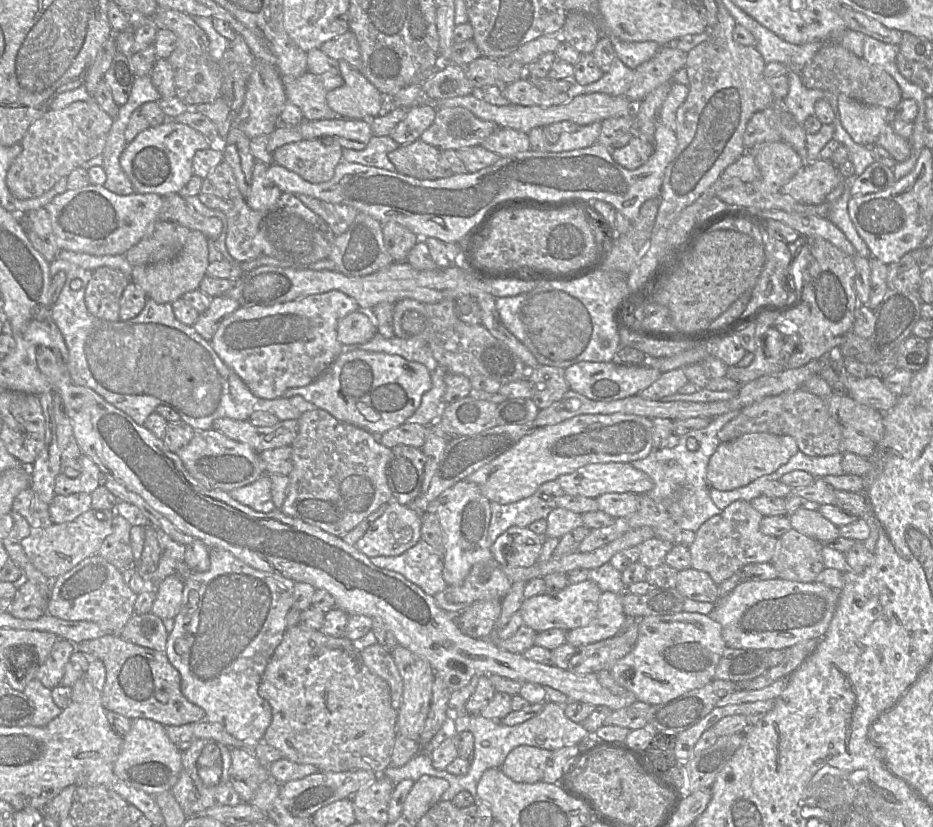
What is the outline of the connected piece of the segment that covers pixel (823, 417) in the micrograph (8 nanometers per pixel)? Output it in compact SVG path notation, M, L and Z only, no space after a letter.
M798 389L777 396L768 396L743 408L739 415L718 432L721 443L730 442L745 434L769 433L788 435L795 439L799 451L813 457L841 453L842 430L830 414L825 401L805 390Z

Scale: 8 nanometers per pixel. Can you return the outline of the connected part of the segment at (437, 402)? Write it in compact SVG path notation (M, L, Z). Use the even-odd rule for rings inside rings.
M438 365L431 373L432 388L423 396L420 406L416 412L406 420L407 424L419 424L430 426L434 424L442 415L444 406L443 396L445 394L445 376L447 371Z

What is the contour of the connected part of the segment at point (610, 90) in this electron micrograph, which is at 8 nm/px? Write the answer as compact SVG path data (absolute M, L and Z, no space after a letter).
M616 58L607 73L596 82L578 87L578 92L604 93L610 96L625 95L633 80L634 70L627 67L619 58Z

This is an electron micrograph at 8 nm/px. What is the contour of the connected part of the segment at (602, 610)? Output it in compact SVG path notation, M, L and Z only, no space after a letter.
M602 592L594 618L584 627L568 630L566 643L580 648L611 638L623 629L627 619L621 603L621 593Z

